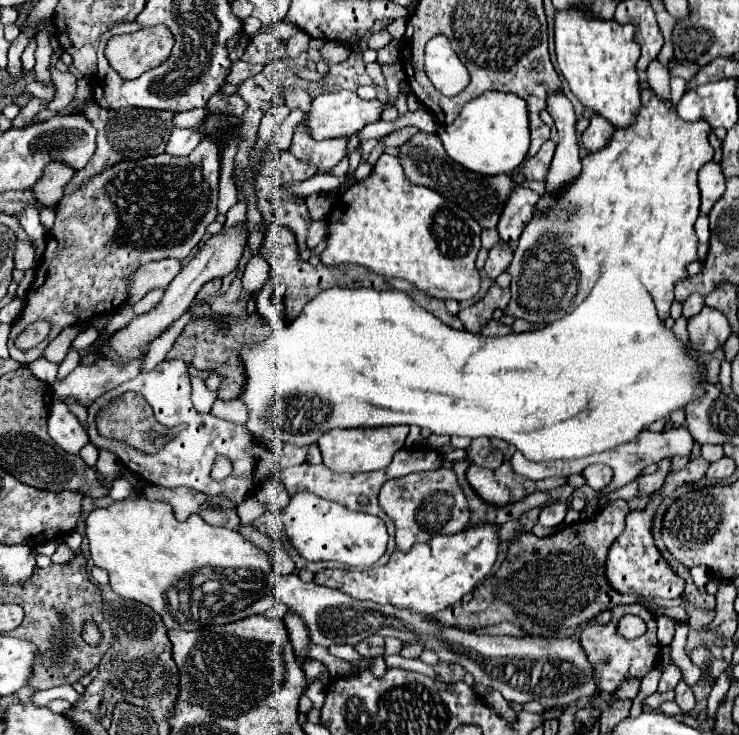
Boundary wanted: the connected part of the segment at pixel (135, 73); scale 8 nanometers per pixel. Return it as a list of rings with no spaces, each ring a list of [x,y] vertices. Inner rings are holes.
[[[158,24],[134,34],[114,36],[106,46],[106,58],[120,76],[132,80],[168,60],[170,48],[174,48],[174,36]]]

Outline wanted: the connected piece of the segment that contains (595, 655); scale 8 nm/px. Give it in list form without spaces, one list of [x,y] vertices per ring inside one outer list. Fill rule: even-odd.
[[[626,604],[626,606],[618,606],[618,608],[612,608],[612,618],[608,624],[600,624],[600,626],[592,626],[592,628],[586,628],[580,642],[582,642],[582,648],[586,650],[588,654],[588,660],[590,664],[594,664],[594,676],[598,676],[598,692],[606,694],[606,696],[614,696],[616,690],[620,688],[620,684],[624,680],[642,680],[650,670],[656,668],[658,664],[658,658],[660,658],[660,642],[656,640],[656,616],[646,610],[644,606],[640,604]],[[624,614],[636,614],[640,616],[646,624],[648,624],[648,630],[644,636],[640,636],[638,640],[624,640],[620,636],[616,636],[616,624],[620,620],[620,616]]]

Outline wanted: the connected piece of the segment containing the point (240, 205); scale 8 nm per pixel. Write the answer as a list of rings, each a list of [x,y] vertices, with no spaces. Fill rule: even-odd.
[[[247,199],[240,200],[240,202],[236,202],[230,210],[228,210],[228,214],[226,214],[226,222],[224,222],[224,228],[222,228],[222,232],[226,230],[226,228],[234,228],[234,226],[240,226],[240,224],[244,224],[244,220],[246,220],[246,209],[247,209]]]

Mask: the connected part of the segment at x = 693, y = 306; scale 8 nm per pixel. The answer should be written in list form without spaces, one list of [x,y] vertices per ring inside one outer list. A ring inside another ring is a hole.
[[[694,292],[694,294],[690,294],[690,296],[688,296],[688,300],[684,302],[682,316],[684,316],[684,318],[694,316],[694,314],[698,314],[698,312],[702,310],[702,306],[704,306],[704,296],[698,296],[698,294]]]

